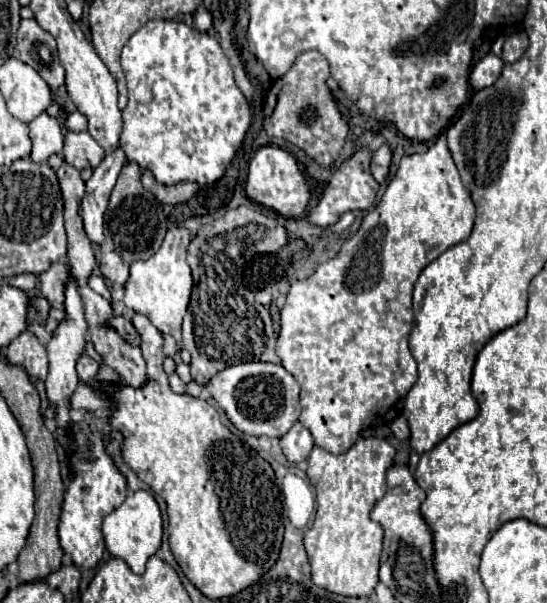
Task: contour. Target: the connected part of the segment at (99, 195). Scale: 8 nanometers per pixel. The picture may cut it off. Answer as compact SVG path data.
M116 148L112 154L108 154L100 162L98 168L94 168L92 178L86 182L86 194L82 198L82 220L84 220L86 236L92 242L98 242L98 244L104 242L104 236L102 236L104 212L124 162L126 162L124 150Z

